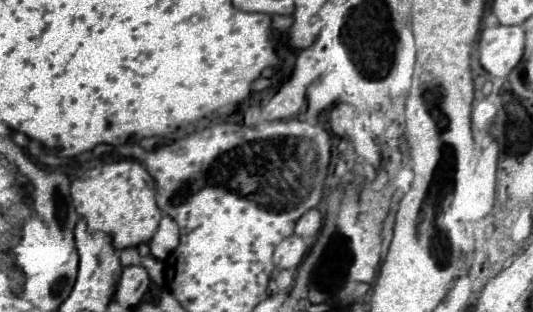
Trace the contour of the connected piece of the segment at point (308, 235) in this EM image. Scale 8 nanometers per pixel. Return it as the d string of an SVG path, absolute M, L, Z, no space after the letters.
M314 207L314 209L310 209L308 213L304 213L304 217L296 223L296 233L298 233L300 237L304 237L304 239L312 239L312 237L318 235L320 225L322 225L322 215L320 215L320 211Z

